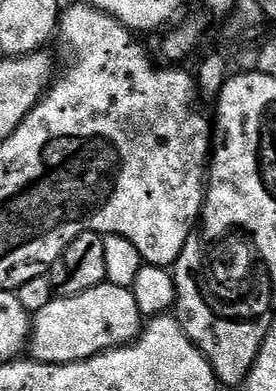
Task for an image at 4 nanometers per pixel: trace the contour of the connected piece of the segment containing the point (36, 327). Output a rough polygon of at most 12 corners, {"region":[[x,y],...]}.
{"region":[[106,282],[32,313],[27,352],[74,364],[132,344],[133,289]]}

